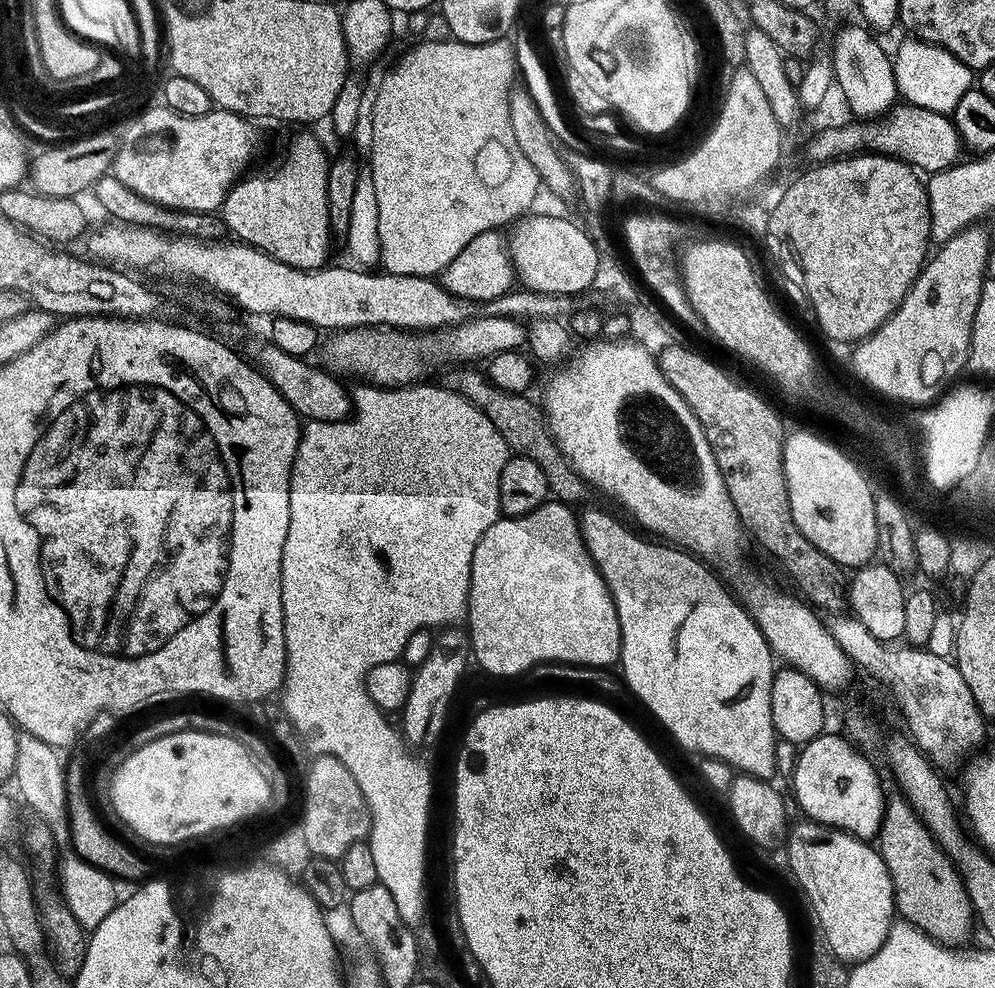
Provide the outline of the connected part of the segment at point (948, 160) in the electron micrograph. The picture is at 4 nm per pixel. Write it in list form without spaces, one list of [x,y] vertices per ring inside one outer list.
[[[907,102],[897,103],[895,106],[888,109],[887,113],[879,118],[864,118],[859,122],[852,122],[856,124],[836,124],[833,128],[824,128],[812,141],[808,144],[808,156],[812,162],[827,162],[837,158],[847,158],[853,154],[879,154],[881,156],[895,156],[897,160],[903,160],[906,164],[911,164],[913,168],[919,170],[924,174],[933,174],[935,172],[945,171],[952,165],[956,164],[961,159],[960,152],[962,153],[962,145],[960,142],[960,135],[956,129],[956,125],[952,123],[951,115],[944,115],[942,113],[935,113],[934,110],[923,109],[922,106],[912,105]]]

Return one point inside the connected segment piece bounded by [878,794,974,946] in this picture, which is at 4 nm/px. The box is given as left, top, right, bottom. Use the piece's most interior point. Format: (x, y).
(929, 893)

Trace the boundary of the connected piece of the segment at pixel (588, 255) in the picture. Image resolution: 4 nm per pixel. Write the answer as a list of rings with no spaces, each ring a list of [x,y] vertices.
[[[533,214],[525,215],[523,218],[517,219],[515,221],[512,236],[510,235],[510,251],[512,254],[512,267],[514,269],[515,275],[518,277],[525,289],[529,292],[543,292],[545,296],[571,296],[575,297],[577,295],[576,291],[584,292],[589,291],[593,287],[593,282],[595,278],[595,271],[598,268],[599,254],[595,252],[595,246],[591,244],[590,238],[584,233],[583,227],[579,223],[576,224],[572,220],[563,220],[560,216],[532,216]]]

